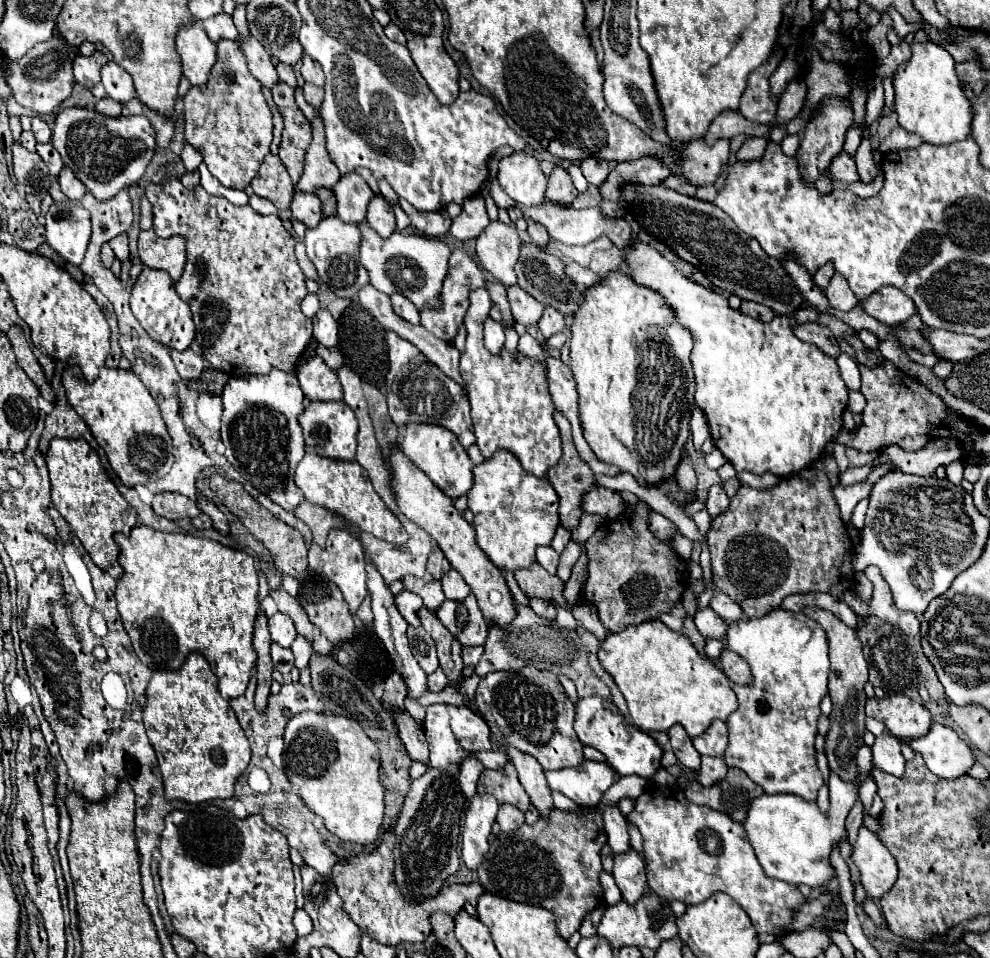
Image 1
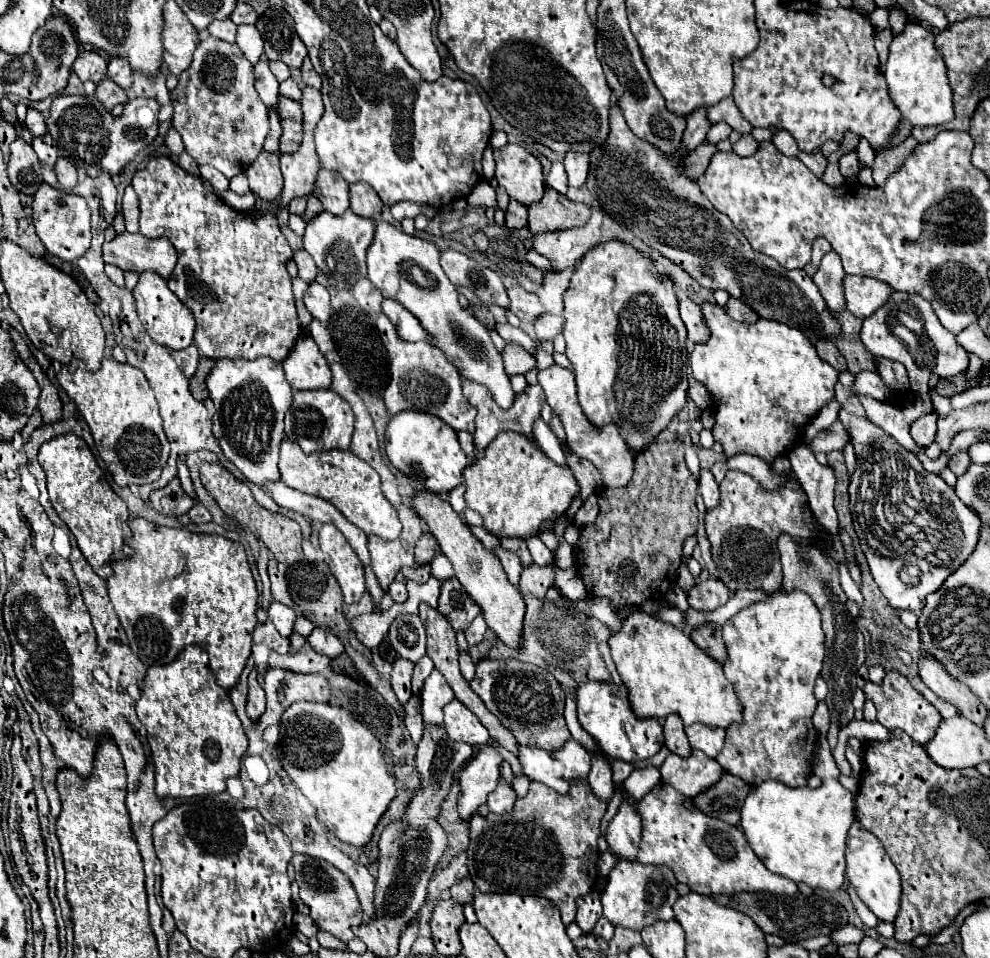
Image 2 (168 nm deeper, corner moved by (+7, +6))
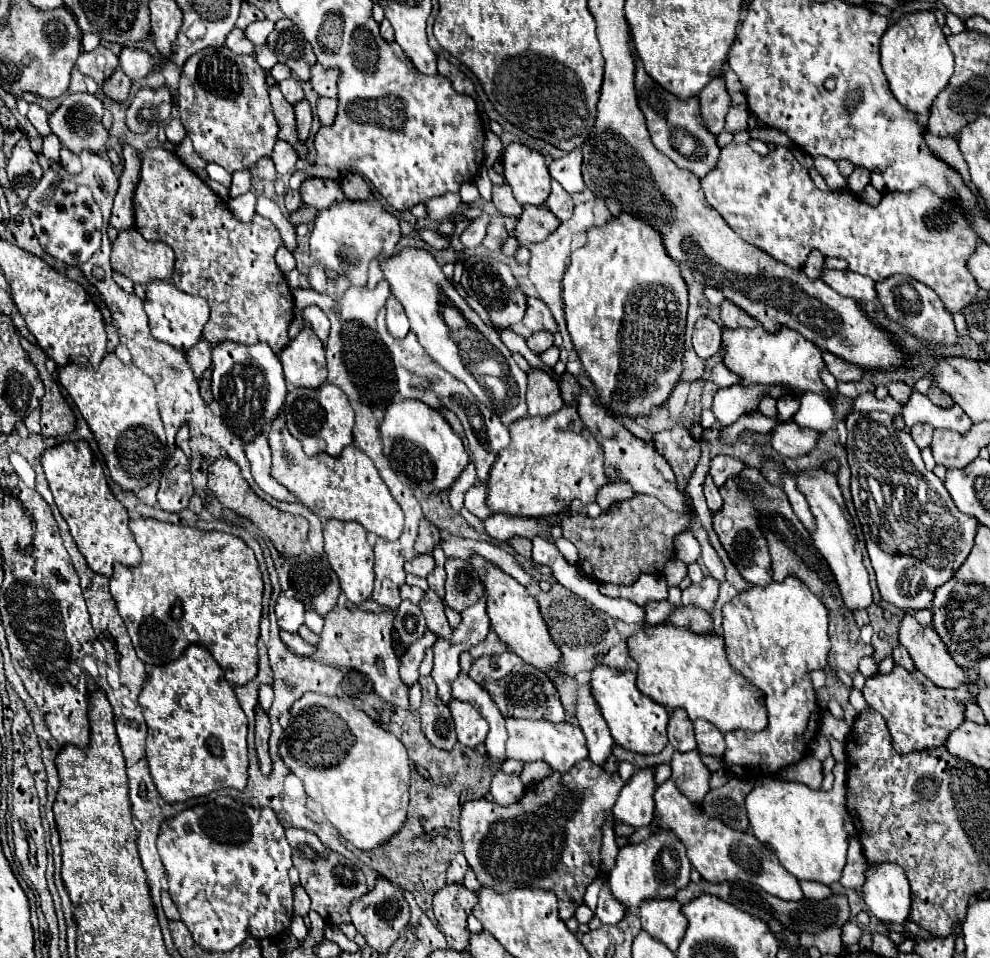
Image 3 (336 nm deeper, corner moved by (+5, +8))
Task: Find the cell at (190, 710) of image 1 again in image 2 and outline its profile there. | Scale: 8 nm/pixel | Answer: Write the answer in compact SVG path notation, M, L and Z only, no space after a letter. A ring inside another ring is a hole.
M185 646L183 652L165 666L151 666L145 676L145 686L141 698L137 700L137 716L147 728L147 740L151 746L151 758L155 764L155 792L157 796L189 798L189 796L209 796L225 790L225 780L239 776L241 758L247 750L247 736L241 728L233 704L229 702L227 690L217 686L211 678L209 660L201 646Z

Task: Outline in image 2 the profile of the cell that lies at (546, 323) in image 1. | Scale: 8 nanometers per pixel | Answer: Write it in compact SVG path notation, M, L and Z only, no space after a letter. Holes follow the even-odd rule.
M543 314L537 318L535 322L535 332L537 332L537 340L553 340L563 328L563 318L561 316L553 316L553 314Z

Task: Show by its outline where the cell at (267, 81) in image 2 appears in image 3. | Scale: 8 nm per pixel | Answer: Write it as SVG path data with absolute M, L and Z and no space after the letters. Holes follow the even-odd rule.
M277 84L269 86L269 98L271 98L271 106L273 106L273 112L275 112L275 118L279 122L279 138L281 140L287 140L297 150L297 156L305 158L307 156L307 146L297 140L293 106L285 100L285 96L277 88Z

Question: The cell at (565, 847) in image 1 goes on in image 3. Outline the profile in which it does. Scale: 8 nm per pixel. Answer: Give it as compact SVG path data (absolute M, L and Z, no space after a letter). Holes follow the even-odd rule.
M581 760L579 764L575 764L575 768L571 768L571 772L567 772L565 776L559 776L559 774L551 774L547 776L545 780L533 784L527 788L527 792L523 794L523 798L511 806L499 806L495 802L487 802L487 800L473 800L473 802L465 802L463 806L463 812L461 812L461 836L463 836L463 854L471 866L471 870L475 872L477 880L481 882L481 886L487 886L487 888L493 888L495 892L507 892L507 890L513 890L513 888L541 888L541 890L551 890L557 894L557 900L559 900L559 916L563 920L569 920L573 918L575 914L575 908L583 902L583 894L585 894L585 888L595 880L595 876L599 874L599 868L601 868L601 860L599 860L599 850L601 850L601 824L605 822L607 816L611 816L611 808L619 796L623 788L623 780L617 776L617 774L609 774L605 772L603 768L595 768L595 764L591 764L591 760Z

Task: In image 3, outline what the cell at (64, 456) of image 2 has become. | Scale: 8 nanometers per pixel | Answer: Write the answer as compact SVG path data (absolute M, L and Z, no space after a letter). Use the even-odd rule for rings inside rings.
M77 440L47 448L41 454L41 464L49 480L55 504L69 524L71 536L77 542L79 552L85 556L89 568L97 574L111 576L115 562L123 566L137 566L141 560L141 550L127 528L129 514L125 506L111 494L103 466L93 456L89 444L85 440Z

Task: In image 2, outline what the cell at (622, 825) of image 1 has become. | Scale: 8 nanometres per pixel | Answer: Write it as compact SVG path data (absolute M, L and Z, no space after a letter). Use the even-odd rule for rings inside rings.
M605 754L591 756L591 770L589 770L587 780L599 798L603 798L603 800L613 798L615 788L613 788L613 780L611 780L611 762L607 760Z

